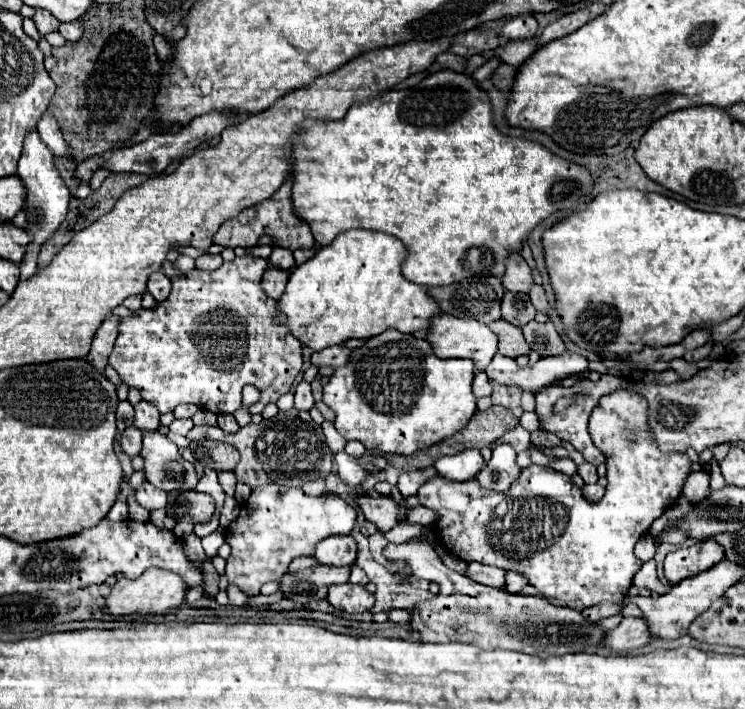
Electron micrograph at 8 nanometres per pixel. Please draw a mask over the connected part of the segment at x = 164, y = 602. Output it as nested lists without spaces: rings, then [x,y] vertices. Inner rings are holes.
[[[148,568],[138,580],[128,580],[128,578],[120,578],[108,598],[106,598],[106,606],[104,612],[112,614],[112,616],[126,616],[126,614],[164,614],[170,608],[178,608],[184,602],[184,594],[186,594],[186,586],[182,582],[180,576],[176,576],[174,572],[164,572],[160,568]]]

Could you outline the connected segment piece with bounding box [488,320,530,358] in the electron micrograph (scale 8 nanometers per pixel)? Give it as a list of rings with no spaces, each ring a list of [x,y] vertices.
[[[496,320],[496,322],[490,322],[488,326],[498,336],[498,350],[502,356],[518,358],[518,356],[530,352],[520,328],[508,324],[506,320]]]

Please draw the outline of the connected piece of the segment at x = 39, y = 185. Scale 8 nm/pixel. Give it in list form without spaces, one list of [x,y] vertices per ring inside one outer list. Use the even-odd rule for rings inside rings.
[[[34,128],[34,132],[30,132],[30,136],[26,136],[26,144],[24,144],[24,150],[22,150],[22,156],[18,162],[18,176],[22,178],[22,182],[26,184],[26,190],[28,190],[28,198],[24,204],[24,210],[28,212],[26,230],[34,236],[34,242],[28,246],[26,260],[20,264],[20,280],[28,280],[30,276],[36,274],[36,256],[38,256],[40,246],[58,230],[58,226],[66,218],[70,190],[64,186],[60,174],[56,172],[52,158],[54,158],[52,150],[42,142],[38,130]]]

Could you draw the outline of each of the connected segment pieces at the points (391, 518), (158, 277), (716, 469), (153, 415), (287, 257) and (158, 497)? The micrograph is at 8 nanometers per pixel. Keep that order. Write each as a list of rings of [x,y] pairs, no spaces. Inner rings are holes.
[[[360,496],[358,508],[362,510],[364,518],[372,522],[380,532],[388,532],[398,522],[400,506],[392,498],[372,498],[372,496]]]
[[[160,270],[154,272],[154,274],[150,276],[150,280],[148,280],[148,292],[150,292],[158,302],[166,300],[166,298],[168,298],[168,292],[170,292],[170,280],[168,280]]]
[[[712,460],[712,462],[710,462],[710,494],[712,494],[714,490],[724,488],[724,486],[726,486],[726,480],[724,480],[722,474],[720,474],[720,466],[718,466],[716,460]]]
[[[142,400],[134,410],[136,410],[136,418],[134,418],[136,428],[140,428],[140,430],[158,430],[160,412],[152,404]]]
[[[274,248],[274,250],[272,250],[272,256],[270,256],[270,264],[272,264],[274,268],[282,268],[282,270],[294,268],[294,256],[292,256],[292,250],[286,250],[286,248]]]
[[[144,482],[138,490],[136,490],[136,500],[138,500],[138,504],[140,506],[144,506],[146,510],[158,510],[158,508],[164,508],[166,506],[166,500],[168,500],[168,496],[166,496],[166,492],[164,490],[160,490],[160,488],[156,488],[156,486],[152,486],[150,482]]]

